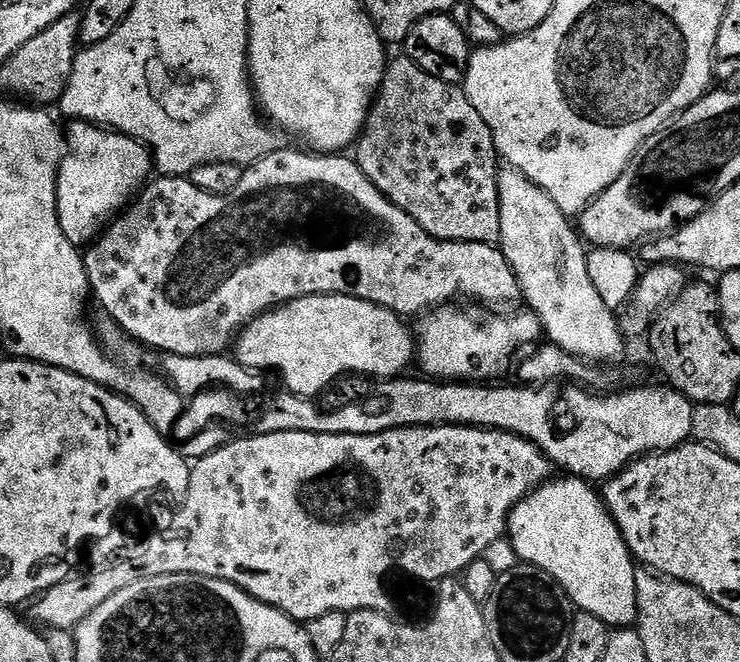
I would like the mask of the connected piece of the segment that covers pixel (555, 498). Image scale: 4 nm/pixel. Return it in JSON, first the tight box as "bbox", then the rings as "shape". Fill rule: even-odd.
{"bbox":[507,474,637,629],"shape":[[[571,474],[561,480],[549,478],[539,488],[528,493],[512,508],[508,519],[507,539],[523,563],[542,569],[560,583],[560,589],[579,611],[594,614],[609,629],[627,628],[636,622],[637,561],[626,546],[614,518],[608,512],[601,493],[591,483]]]}

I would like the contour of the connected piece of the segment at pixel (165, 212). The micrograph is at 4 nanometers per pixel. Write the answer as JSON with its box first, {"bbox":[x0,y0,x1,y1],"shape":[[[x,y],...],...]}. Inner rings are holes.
{"bbox":[86,146,521,356],"shape":[[[289,146],[280,149],[278,152],[271,152],[268,156],[263,156],[261,160],[255,160],[253,164],[247,165],[242,174],[242,182],[236,187],[236,192],[242,194],[243,192],[264,192],[261,196],[252,196],[249,200],[232,200],[236,198],[229,198],[228,196],[213,196],[212,193],[202,190],[198,186],[194,186],[191,179],[182,176],[160,176],[153,179],[151,183],[143,189],[142,195],[125,211],[123,214],[117,215],[105,227],[104,231],[100,233],[98,239],[91,245],[90,251],[86,256],[86,267],[88,270],[88,283],[90,285],[91,295],[129,332],[132,336],[137,336],[144,344],[149,344],[152,348],[161,348],[164,354],[171,354],[174,356],[219,356],[227,353],[233,347],[234,341],[241,328],[247,326],[255,316],[262,315],[263,312],[269,311],[279,305],[287,304],[290,300],[297,300],[303,296],[353,296],[359,300],[369,300],[372,304],[377,304],[383,308],[388,308],[391,312],[399,314],[401,317],[409,318],[415,317],[417,314],[427,313],[429,310],[435,309],[437,306],[447,305],[455,298],[459,292],[465,292],[468,296],[473,296],[473,301],[479,302],[484,306],[496,306],[492,304],[512,304],[515,300],[521,299],[520,287],[516,281],[516,275],[511,266],[508,265],[508,260],[504,257],[503,252],[495,244],[483,244],[482,242],[454,242],[453,240],[439,240],[430,234],[426,234],[426,230],[422,230],[422,226],[418,226],[418,222],[414,222],[414,218],[410,218],[398,206],[394,206],[394,202],[387,200],[385,196],[378,190],[378,186],[374,186],[374,182],[370,182],[370,178],[366,178],[366,174],[362,174],[359,164],[355,159],[349,158],[344,154],[313,154],[308,152],[295,152],[295,147]]]}

